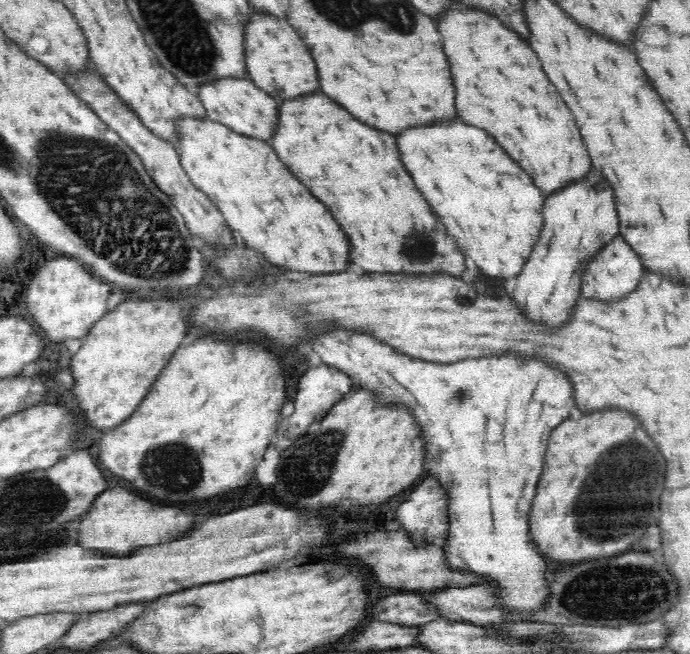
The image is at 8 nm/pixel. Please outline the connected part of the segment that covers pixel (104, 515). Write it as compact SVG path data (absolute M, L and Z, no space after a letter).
M112 488L96 497L89 506L88 512L85 512L84 518L79 520L82 520L78 530L80 548L92 550L106 558L126 558L138 548L176 540L178 536L184 534L190 516L182 516L174 508L158 510L156 506L136 498L128 490Z

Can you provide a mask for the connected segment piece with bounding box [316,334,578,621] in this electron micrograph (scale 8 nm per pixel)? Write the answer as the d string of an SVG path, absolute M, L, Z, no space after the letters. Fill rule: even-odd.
M336 334L336 338L328 338L328 342L320 342L320 346L316 346L316 352L322 356L322 362L326 366L331 366L340 370L342 374L352 381L352 384L358 384L360 389L369 392L374 396L375 402L379 406L393 406L393 408L401 408L409 414L411 422L418 430L418 436L422 438L424 444L424 468L428 472L428 476L433 482L438 482L441 492L446 496L446 506L448 508L448 538L444 542L443 557L450 568L462 574L471 574L480 583L491 586L493 590L493 608L497 608L505 618L517 618L518 621L531 621L530 616L536 616L538 612L542 612L552 596L552 583L548 579L548 574L552 565L543 557L534 546L530 532L530 510L532 510L532 502L536 498L536 488L539 486L540 476L544 470L544 462L546 456L546 446L552 431L560 424L570 418L572 410L578 408L576 402L576 387L572 377L568 375L566 369L562 369L560 365L556 365L552 359L546 361L544 355L540 353L532 353L531 355L522 355L514 351L506 352L506 354L490 354L490 356L480 356L480 358L464 358L460 362L454 364L434 364L434 362L424 362L420 360L412 360L412 358L404 358L402 354L392 354L392 349L386 350L387 346L376 346L376 342L368 342L368 338L356 338L356 334Z

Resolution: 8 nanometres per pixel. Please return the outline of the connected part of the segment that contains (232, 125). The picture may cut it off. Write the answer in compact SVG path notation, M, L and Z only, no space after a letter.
M251 79L220 80L202 86L197 94L202 99L210 120L254 141L270 143L276 139L280 128L280 102L256 86Z

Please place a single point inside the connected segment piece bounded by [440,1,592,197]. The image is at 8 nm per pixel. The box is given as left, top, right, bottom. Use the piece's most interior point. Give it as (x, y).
(502, 89)

